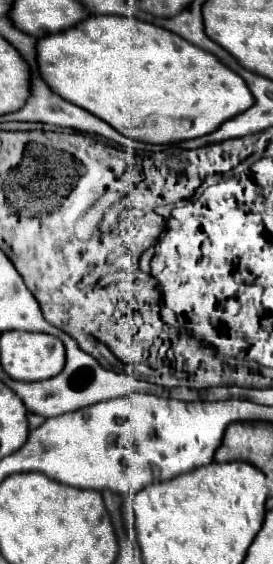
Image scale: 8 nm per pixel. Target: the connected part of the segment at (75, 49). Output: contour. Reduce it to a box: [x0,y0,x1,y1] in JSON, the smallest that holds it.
[38,16,254,144]

